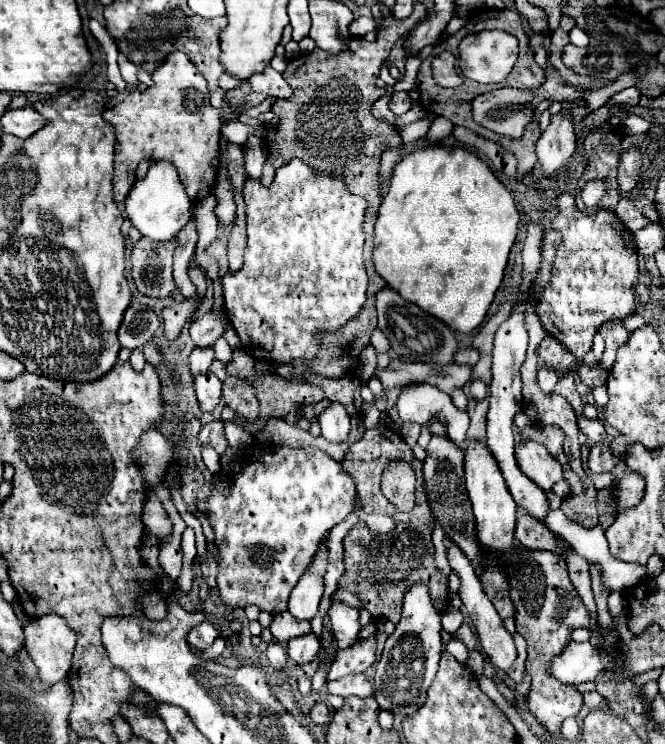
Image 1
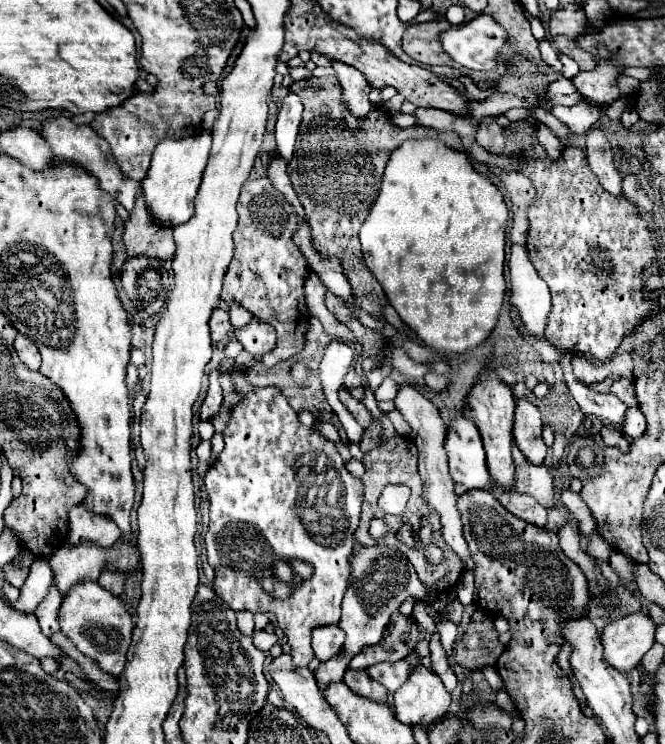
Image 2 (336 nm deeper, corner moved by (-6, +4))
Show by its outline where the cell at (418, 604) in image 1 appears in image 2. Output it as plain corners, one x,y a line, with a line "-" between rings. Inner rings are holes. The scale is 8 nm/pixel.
417,663
413,673
409,673
409,681
393,693
393,705
395,717
405,725
429,727
447,713
451,697
439,675
423,663

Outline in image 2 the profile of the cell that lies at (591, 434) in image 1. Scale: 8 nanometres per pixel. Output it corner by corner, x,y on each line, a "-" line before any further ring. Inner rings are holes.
603,427
601,429
601,439
603,439
603,443
605,445
611,445
611,447
619,447
621,451
627,451
629,449
629,441
627,441
627,437
619,431
619,429
615,429
615,427

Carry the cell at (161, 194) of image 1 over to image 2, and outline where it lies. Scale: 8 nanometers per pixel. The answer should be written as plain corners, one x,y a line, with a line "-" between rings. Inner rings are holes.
203,131
197,137
187,137
187,139
179,139
179,141
165,139
155,147
149,173
141,181
141,187
145,193
149,213
161,225
175,227
193,217
193,211
195,211
193,201
195,201
197,189
201,185
201,177
203,177
203,171
207,165
209,151
211,151
211,133
209,131

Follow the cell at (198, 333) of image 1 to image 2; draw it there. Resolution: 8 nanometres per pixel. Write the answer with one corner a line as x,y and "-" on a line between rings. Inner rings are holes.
215,309
211,319
209,319
209,327
211,327
211,339
217,343
223,337
227,337
233,331
233,325
229,321
229,313
225,309

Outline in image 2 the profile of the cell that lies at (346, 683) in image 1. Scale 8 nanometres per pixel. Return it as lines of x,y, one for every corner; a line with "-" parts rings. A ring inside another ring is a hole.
401,659
401,661
395,661
395,663
371,665
365,671
369,673
369,677
373,677
381,685
385,685
389,693
395,693
407,681
407,675
409,675
411,667
413,667
413,663
409,663
407,659

